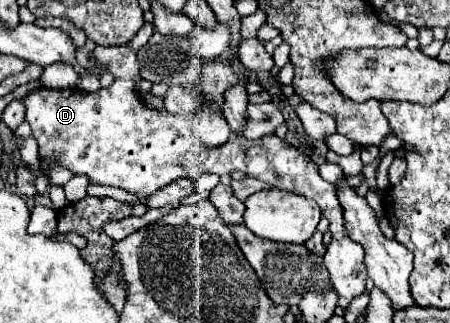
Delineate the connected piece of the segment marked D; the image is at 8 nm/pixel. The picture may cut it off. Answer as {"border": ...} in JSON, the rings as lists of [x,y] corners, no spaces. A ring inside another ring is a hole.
{"border":[[[144,23],[144,27],[126,45],[96,45],[91,60],[114,71],[114,83],[108,89],[82,93],[76,89],[38,87],[20,99],[26,107],[26,121],[32,127],[32,137],[38,143],[40,157],[50,167],[62,165],[74,175],[86,175],[96,185],[114,185],[130,193],[152,195],[180,177],[198,179],[202,173],[224,175],[238,169],[276,189],[314,199],[320,205],[322,215],[330,221],[332,241],[326,247],[324,265],[330,273],[332,285],[338,295],[348,301],[362,295],[366,291],[364,249],[354,243],[344,229],[342,205],[338,205],[336,187],[320,177],[318,165],[304,151],[288,145],[276,135],[262,139],[234,139],[218,149],[206,149],[199,137],[199,112],[198,115],[170,115],[142,105],[140,93],[136,91],[142,81],[136,53],[148,43],[154,31],[152,23]]]}

